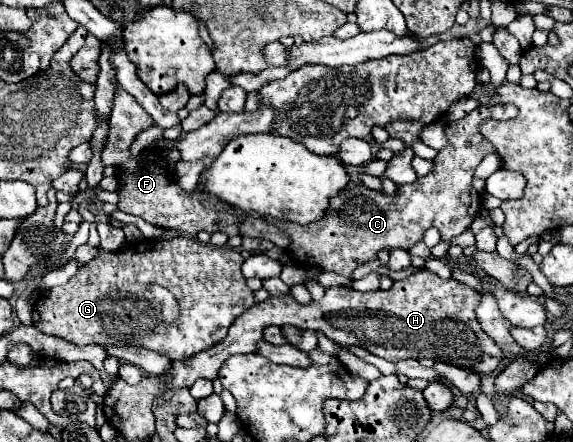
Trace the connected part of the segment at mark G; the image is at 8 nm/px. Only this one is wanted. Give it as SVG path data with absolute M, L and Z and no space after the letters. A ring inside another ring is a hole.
M177 237L177 239L141 239L137 243L127 245L123 251L107 253L101 249L97 259L89 265L81 267L73 279L63 287L53 287L41 293L41 299L33 305L33 325L47 335L61 337L73 345L139 345L145 349L153 349L169 359L185 359L201 349L209 349L217 345L221 337L227 335L227 329L233 325L243 311L255 305L253 291L245 285L245 277L241 273L243 257L237 249L231 247L215 247L203 245L195 237ZM147 285L163 285L169 289L179 303L179 317L175 323L167 325L159 307L155 305L151 291Z

